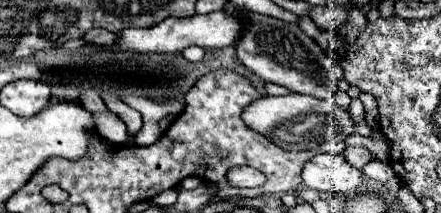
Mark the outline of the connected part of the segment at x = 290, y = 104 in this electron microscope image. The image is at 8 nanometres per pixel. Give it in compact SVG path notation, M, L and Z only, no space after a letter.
M301 94L263 96L245 108L241 118L253 132L259 132L283 150L311 150L327 140L345 140L353 134L353 120L343 108L335 102Z

